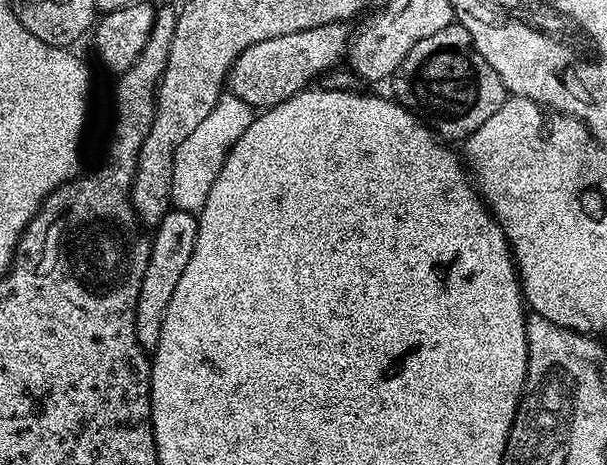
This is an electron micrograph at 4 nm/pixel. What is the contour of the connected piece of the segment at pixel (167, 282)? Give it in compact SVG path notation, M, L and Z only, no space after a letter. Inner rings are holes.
M169 208L164 218L154 226L154 232L150 237L152 250L146 275L142 279L142 287L138 293L136 308L138 343L146 351L155 350L158 335L162 335L162 319L166 315L170 295L174 295L174 287L178 287L178 279L182 279L182 271L186 271L186 263L190 263L190 255L194 255L194 243L197 239L197 214L187 213L184 209Z

